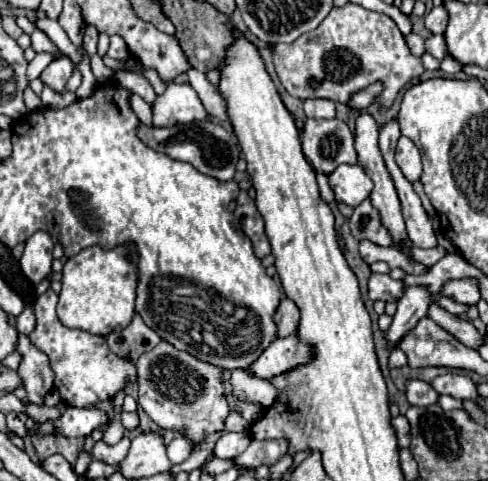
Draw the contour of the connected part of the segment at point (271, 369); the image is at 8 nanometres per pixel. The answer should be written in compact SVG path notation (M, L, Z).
M296 333L288 337L278 337L270 343L270 347L248 367L248 373L256 379L270 381L276 375L284 375L294 367L310 363L314 355L314 347L302 343Z

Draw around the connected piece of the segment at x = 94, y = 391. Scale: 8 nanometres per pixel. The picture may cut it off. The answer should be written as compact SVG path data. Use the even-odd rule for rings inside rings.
M48 289L38 297L34 305L36 329L30 335L30 341L36 349L44 351L50 357L52 369L56 373L54 387L60 391L62 399L74 407L92 407L98 401L112 399L126 385L132 385L136 381L134 363L114 355L108 349L104 337L80 329L64 327L56 315L56 303L58 303L58 295L52 289Z

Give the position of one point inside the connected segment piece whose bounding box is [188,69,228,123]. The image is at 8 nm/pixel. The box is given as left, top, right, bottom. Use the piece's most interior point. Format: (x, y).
(213, 103)

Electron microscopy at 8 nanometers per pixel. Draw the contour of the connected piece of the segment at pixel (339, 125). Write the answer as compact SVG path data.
M306 119L302 151L316 171L330 175L338 165L354 165L354 135L340 119Z

